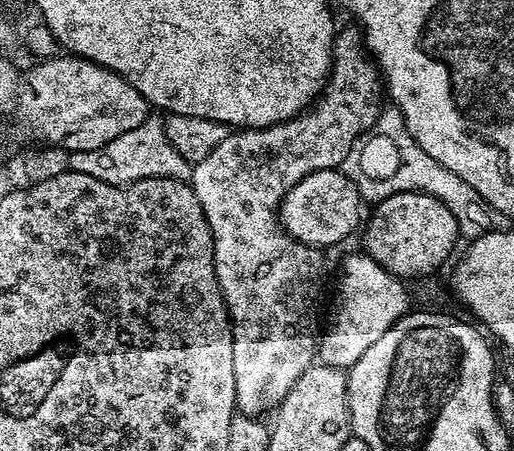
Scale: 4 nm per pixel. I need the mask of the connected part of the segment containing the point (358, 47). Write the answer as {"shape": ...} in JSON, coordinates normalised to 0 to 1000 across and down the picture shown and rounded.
{"shape":[[[660,62],[656,67],[650,84],[650,133],[642,175],[619,222],[593,251],[584,251],[568,266],[553,268],[545,277],[527,277],[523,286],[482,286],[449,293],[447,302],[436,308],[436,317],[428,317],[428,326],[420,326],[420,335],[412,335],[412,344],[405,344],[405,353],[397,353],[389,364],[375,368],[374,375],[374,417],[389,459],[397,468],[397,486],[405,494],[409,519],[416,532],[416,599],[424,612],[424,632],[432,639],[432,659],[440,667],[440,687],[447,692],[447,732],[455,745],[451,805],[459,831],[459,907],[475,925],[508,927],[518,920],[510,916],[521,914],[523,907],[525,914],[539,909],[549,887],[560,876],[560,867],[568,867],[568,858],[576,858],[584,836],[615,800],[623,747],[623,729],[619,738],[619,674],[626,667],[626,568],[630,568],[630,561],[628,554],[613,552],[601,543],[586,543],[582,534],[560,523],[556,510],[545,497],[545,457],[556,437],[556,428],[568,424],[568,415],[576,415],[576,406],[584,406],[599,388],[632,375],[658,375],[663,368],[663,357],[679,339],[683,346],[691,337],[693,315],[698,306],[718,297],[737,275],[739,262],[745,257],[747,188],[739,177],[739,155],[733,142],[708,115],[706,80],[695,62],[689,64]]]}

